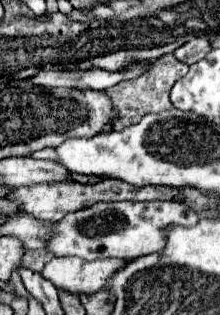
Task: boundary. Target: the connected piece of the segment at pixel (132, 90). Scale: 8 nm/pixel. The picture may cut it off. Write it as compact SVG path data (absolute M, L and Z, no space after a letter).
M166 54L166 56L158 58L158 60L154 62L154 66L152 66L146 74L142 74L140 78L128 80L128 82L120 82L118 86L112 86L110 90L106 90L106 92L110 94L110 98L112 98L112 102L114 102L114 108L118 110L118 118L112 122L114 130L122 130L122 128L126 128L126 126L138 122L140 118L144 118L144 116L150 114L150 112L170 110L170 108L172 108L170 98L168 98L170 88L172 88L174 82L180 80L184 74L186 74L184 64L178 62L178 60L174 60L172 54Z

